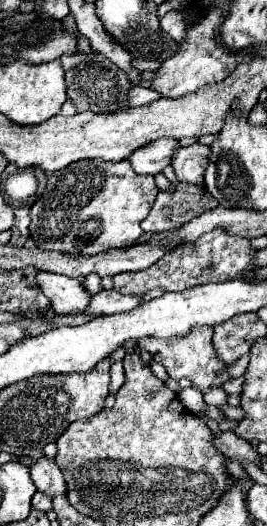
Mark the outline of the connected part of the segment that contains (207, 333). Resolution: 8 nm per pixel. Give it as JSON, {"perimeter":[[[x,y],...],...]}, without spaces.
{"perimeter":[[[195,326],[195,330],[191,330],[191,334],[187,334],[187,338],[175,338],[175,342],[163,342],[163,340],[155,340],[155,338],[141,338],[137,344],[155,362],[159,362],[161,366],[165,366],[167,374],[173,380],[189,378],[193,388],[197,388],[199,392],[205,392],[209,388],[219,388],[227,380],[231,380],[231,376],[227,372],[229,364],[223,362],[217,356],[211,338],[213,338],[213,328],[209,328],[209,326]]]}

